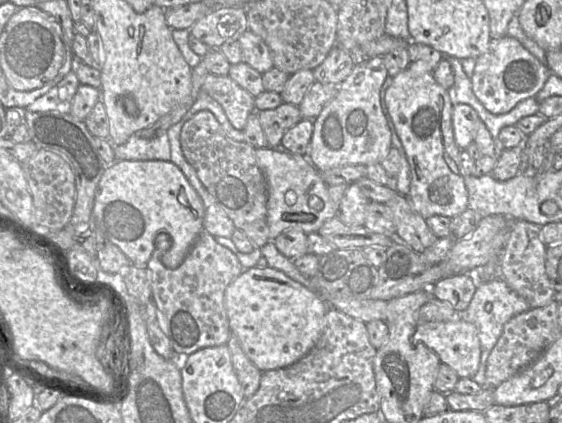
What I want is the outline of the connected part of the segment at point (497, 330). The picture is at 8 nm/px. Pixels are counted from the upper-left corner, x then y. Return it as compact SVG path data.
M501 277L478 283L467 310L462 314L464 314L477 329L481 346L481 366L474 379L482 387L484 386L485 364L487 357L501 336L503 325L513 316L529 309L530 306L528 302L509 288Z

